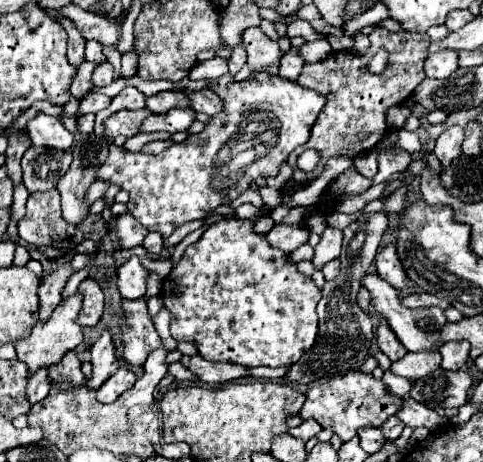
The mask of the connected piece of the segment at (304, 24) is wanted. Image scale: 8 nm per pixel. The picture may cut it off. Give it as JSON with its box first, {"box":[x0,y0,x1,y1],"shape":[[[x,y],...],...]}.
{"box":[286,19,327,41],"shape":[[[298,19],[287,26],[286,35],[289,38],[302,37],[306,41],[315,41],[319,38],[327,38],[326,35],[315,32],[315,29],[309,22],[303,19]]]}

